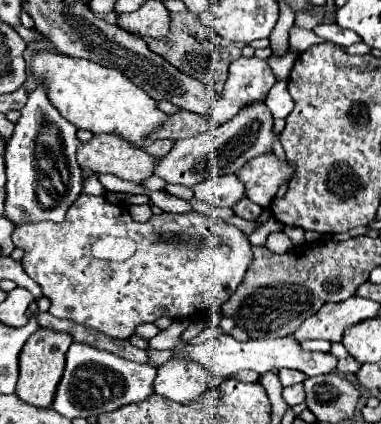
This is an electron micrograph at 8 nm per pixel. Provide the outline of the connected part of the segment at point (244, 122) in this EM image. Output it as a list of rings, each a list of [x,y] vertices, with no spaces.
[[[264,102],[246,106],[230,122],[218,126],[216,130],[204,132],[204,134],[188,138],[188,140],[176,140],[172,150],[156,162],[154,174],[164,178],[168,184],[182,184],[188,188],[192,188],[198,182],[212,178],[212,176],[234,174],[250,158],[272,150],[272,142],[276,140],[276,136],[272,132],[272,120],[274,118]]]

